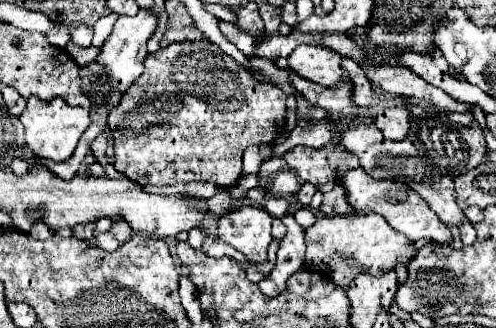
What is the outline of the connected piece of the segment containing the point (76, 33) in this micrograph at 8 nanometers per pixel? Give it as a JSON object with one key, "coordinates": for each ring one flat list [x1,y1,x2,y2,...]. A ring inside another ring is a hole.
{"coordinates":[[75,24,75,26,63,26,63,28,69,28,71,30,71,40,79,46,91,46,91,38,93,38,93,28,87,28,87,24]]}

